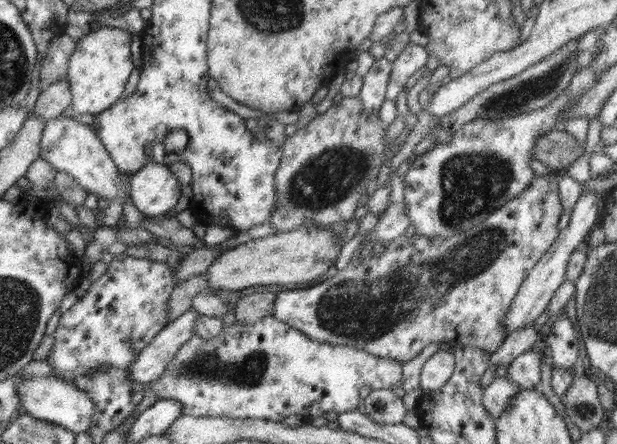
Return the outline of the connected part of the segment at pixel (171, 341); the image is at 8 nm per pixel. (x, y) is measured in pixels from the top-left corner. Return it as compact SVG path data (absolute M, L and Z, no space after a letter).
M193 308L186 310L178 318L169 321L149 345L135 357L128 368L129 376L142 385L159 380L167 365L177 355L181 346L189 343L195 334L197 317Z

